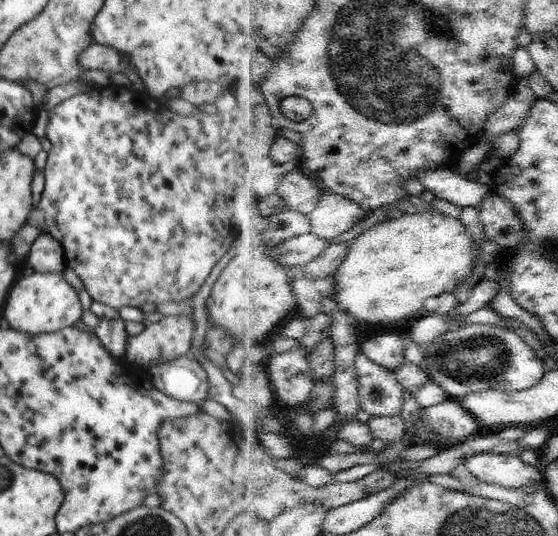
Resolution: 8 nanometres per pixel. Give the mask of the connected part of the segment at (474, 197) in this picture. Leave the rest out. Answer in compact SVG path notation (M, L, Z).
M456 170L420 173L421 183L435 195L461 209L481 205L493 193L493 186L464 179Z

